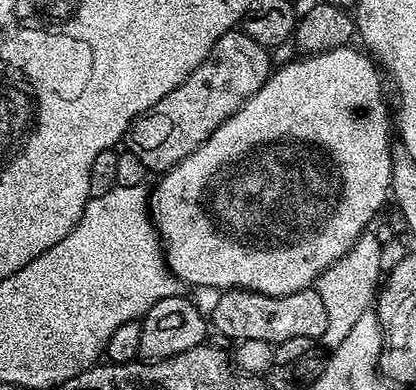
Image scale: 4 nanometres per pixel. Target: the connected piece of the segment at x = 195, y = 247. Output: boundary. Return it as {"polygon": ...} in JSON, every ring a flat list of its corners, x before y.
{"polygon":[[341,45,337,49,329,49,326,53,298,56,298,61,289,61,282,69,274,68,269,78,251,95,247,103,231,119,227,119,213,132,206,141,187,159,183,159,173,169,160,174,157,186,152,186,149,195,149,211,153,228,161,239,161,248,165,251,165,261,169,270,182,283,202,285,205,289,250,289,253,293,262,293,272,297,291,295,295,291,310,288,317,276,327,267,331,267,351,247,361,234,370,228,369,220,384,207,385,201,391,197,391,167,393,166,394,150,389,149,389,136,395,133,391,124,391,105,385,102,383,73,376,61,368,52,360,48,353,49,349,45]]}

